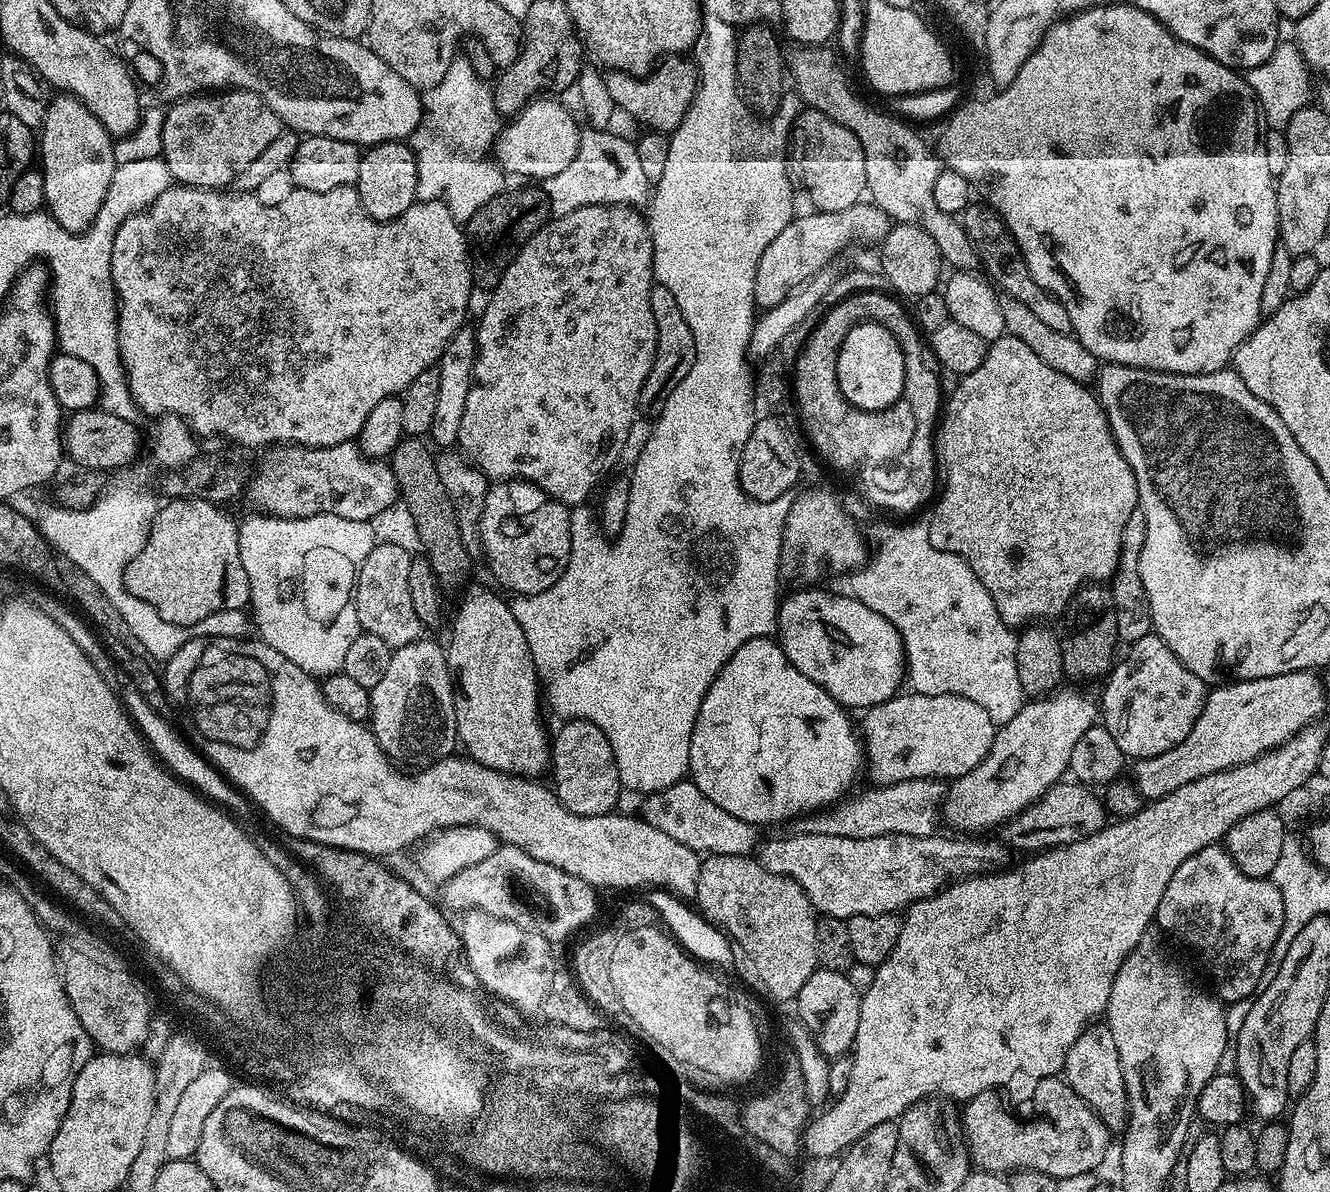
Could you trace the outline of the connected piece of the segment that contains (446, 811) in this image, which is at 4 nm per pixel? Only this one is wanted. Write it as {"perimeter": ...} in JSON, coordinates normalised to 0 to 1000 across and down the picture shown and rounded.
{"perimeter":[[[163,534],[153,536],[146,536],[140,539],[134,549],[131,549],[125,555],[122,560],[122,573],[123,581],[129,588],[129,593],[132,600],[135,600],[135,607],[138,617],[143,622],[144,627],[156,638],[161,644],[165,646],[172,655],[174,656],[190,675],[192,674],[208,691],[211,699],[217,699],[226,704],[233,704],[236,706],[247,708],[250,711],[259,711],[262,714],[269,714],[271,716],[283,720],[291,720],[303,711],[309,710],[312,705],[317,706],[324,700],[335,695],[344,693],[360,693],[362,696],[368,696],[368,700],[373,701],[377,709],[385,708],[388,711],[400,717],[405,723],[413,724],[414,727],[421,727],[432,737],[438,737],[448,747],[452,745],[484,745],[483,747],[499,746],[508,753],[520,753],[525,747],[525,735],[528,724],[527,716],[519,713],[519,710],[513,710],[513,706],[507,706],[504,700],[498,700],[498,696],[489,693],[489,690],[481,687],[480,684],[463,685],[438,685],[432,683],[423,676],[423,673],[418,669],[417,664],[411,657],[403,653],[393,651],[383,651],[380,648],[375,648],[371,644],[366,644],[359,641],[354,636],[350,636],[346,633],[335,634],[332,638],[328,638],[321,644],[315,645],[312,650],[302,646],[295,638],[292,637],[290,632],[284,626],[282,616],[276,607],[260,602],[248,589],[245,589],[244,578],[230,562],[221,559],[215,549],[209,549],[203,541],[195,535],[164,535]]]}

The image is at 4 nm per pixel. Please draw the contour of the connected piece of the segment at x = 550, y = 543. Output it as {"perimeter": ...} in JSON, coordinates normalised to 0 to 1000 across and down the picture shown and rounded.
{"perimeter":[[[397,403],[371,405],[361,435],[361,458],[371,485],[377,490],[375,492],[383,493],[388,500],[414,495],[429,471],[429,434],[428,424],[422,423]]]}

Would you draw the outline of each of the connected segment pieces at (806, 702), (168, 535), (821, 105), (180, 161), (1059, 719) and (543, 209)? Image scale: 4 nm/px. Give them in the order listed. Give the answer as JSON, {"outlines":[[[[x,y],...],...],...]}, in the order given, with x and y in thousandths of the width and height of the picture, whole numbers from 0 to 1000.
{"outlines":[[[[577,534],[565,535],[544,556],[534,579],[531,579],[531,586],[528,587],[519,622],[519,639],[517,640],[519,654],[525,659],[525,663],[528,663],[528,666],[531,666],[531,669],[534,669],[534,673],[543,676],[543,680],[546,680],[547,683],[552,683],[552,686],[558,686],[558,690],[564,690],[569,693],[577,691],[580,688],[583,691],[588,690],[589,688],[595,690],[605,683],[614,683],[617,680],[625,679],[629,673],[635,670],[635,664],[641,664],[640,661],[644,658],[644,650],[646,649],[647,643],[649,645],[651,641],[647,615],[644,612],[644,614],[641,612],[641,604],[637,600],[640,601],[634,591],[624,586],[624,582],[621,582],[621,579],[618,579],[615,572],[609,572],[609,569],[606,569],[603,562],[600,562],[592,555],[589,544],[583,536]]],[[[129,418],[114,436],[107,465],[96,472],[93,491],[101,502],[113,505],[125,522],[140,525],[154,523],[162,513],[177,515],[188,507],[188,488],[180,467],[180,445],[169,427],[157,419]]],[[[598,39],[595,42],[596,44],[593,47],[592,44],[591,47],[591,60],[594,65],[595,73],[595,70],[598,73],[597,75],[598,80],[607,90],[615,92],[618,96],[621,96],[627,102],[638,107],[645,116],[651,133],[651,153],[653,154],[651,161],[655,170],[659,171],[668,180],[668,185],[674,188],[689,188],[693,190],[693,193],[696,193],[696,196],[699,196],[699,200],[702,200],[705,210],[710,214],[711,222],[719,227],[733,226],[735,221],[734,211],[726,196],[724,187],[720,182],[705,176],[705,172],[702,170],[702,153],[705,150],[707,143],[708,143],[708,135],[702,127],[702,122],[700,124],[687,108],[682,107],[681,105],[683,104],[679,100],[674,99],[673,96],[671,96],[671,98],[667,97],[665,94],[658,94],[654,88],[649,87],[641,78],[641,74],[638,71],[634,59],[632,58],[631,52],[632,53],[632,51],[625,39]]],[[[183,74],[148,79],[132,85],[124,93],[122,133],[133,155],[168,159],[211,110],[210,99],[194,79]]],[[[798,576],[789,584],[777,586],[771,590],[765,596],[765,599],[759,606],[751,608],[749,612],[749,618],[743,634],[729,649],[721,651],[720,654],[715,655],[714,664],[710,669],[708,679],[708,688],[711,692],[720,695],[722,700],[740,700],[742,695],[751,695],[767,682],[771,680],[780,669],[801,654],[804,647],[803,640],[805,633],[808,633],[808,622],[817,616],[826,604],[826,587],[823,583],[814,581],[812,577]]],[[[383,157],[371,166],[368,166],[368,169],[365,169],[365,173],[362,173],[362,176],[359,176],[359,180],[356,180],[356,183],[352,185],[350,197],[352,199],[352,210],[355,223],[355,237],[360,244],[362,242],[364,247],[368,247],[373,242],[374,237],[377,233],[377,230],[380,230],[380,223],[383,223],[383,220],[391,212],[391,207],[392,207],[405,191],[408,191],[414,184],[412,164],[409,162],[408,157],[397,157],[400,158]]]]}

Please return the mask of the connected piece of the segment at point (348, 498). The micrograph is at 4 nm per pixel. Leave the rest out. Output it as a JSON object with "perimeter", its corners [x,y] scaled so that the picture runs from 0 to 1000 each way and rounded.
{"perimeter":[[[261,369],[247,376],[228,376],[226,372],[205,374],[195,386],[195,400],[190,402],[185,410],[187,427],[202,433],[230,435],[231,433],[253,433],[264,436],[281,435],[290,425],[299,419],[299,407],[295,397],[294,388],[280,384],[271,378],[270,372]]]}

